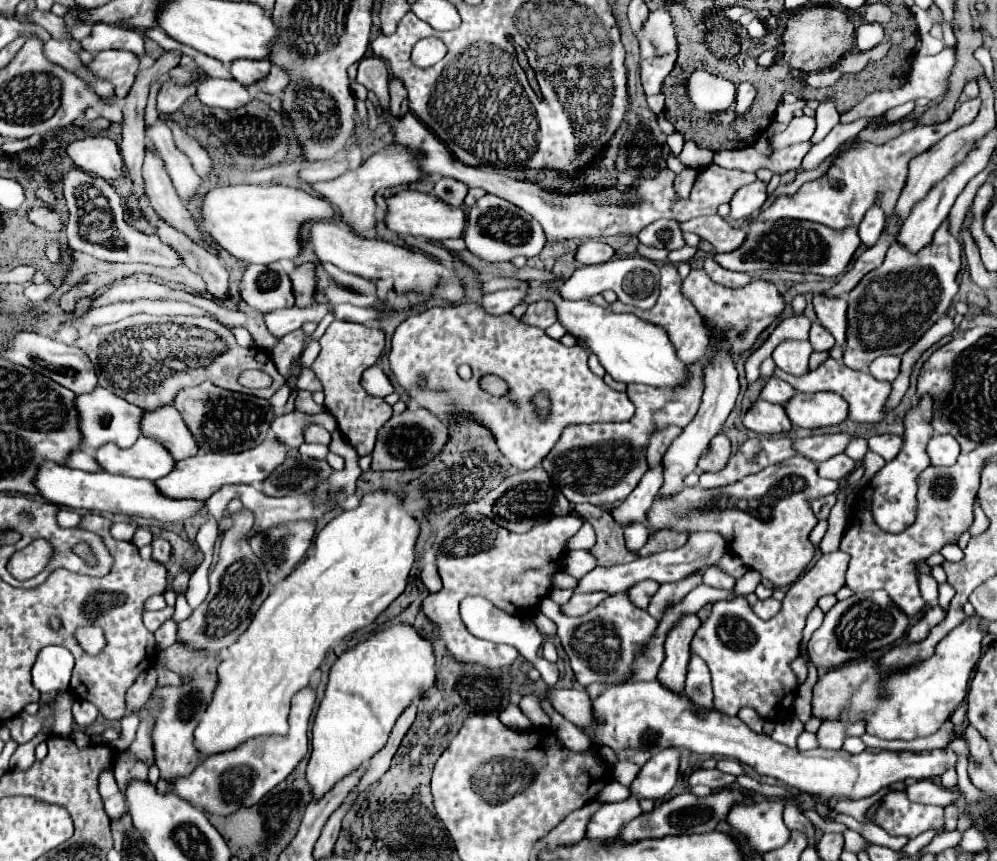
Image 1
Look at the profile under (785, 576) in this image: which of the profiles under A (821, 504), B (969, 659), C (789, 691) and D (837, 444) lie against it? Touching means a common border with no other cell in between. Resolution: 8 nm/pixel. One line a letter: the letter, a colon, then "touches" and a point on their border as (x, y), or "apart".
A: touches (816, 499)
B: apart
C: touches (799, 578)
D: touches (808, 457)

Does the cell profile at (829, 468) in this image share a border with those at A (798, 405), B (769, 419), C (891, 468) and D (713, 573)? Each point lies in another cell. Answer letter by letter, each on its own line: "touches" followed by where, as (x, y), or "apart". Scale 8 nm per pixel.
A: apart
B: apart
C: apart
D: apart

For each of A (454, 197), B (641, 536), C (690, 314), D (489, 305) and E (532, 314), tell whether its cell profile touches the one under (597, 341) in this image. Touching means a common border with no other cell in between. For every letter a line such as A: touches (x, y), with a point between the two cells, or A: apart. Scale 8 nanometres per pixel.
A: apart
B: apart
C: touches (653, 324)
D: touches (524, 295)
E: touches (551, 303)

